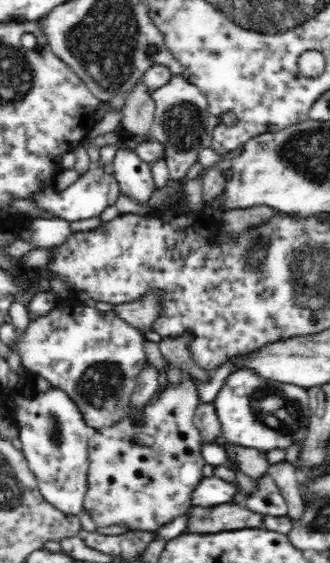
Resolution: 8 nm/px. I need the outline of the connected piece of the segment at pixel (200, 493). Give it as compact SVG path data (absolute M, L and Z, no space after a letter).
M203 477L195 487L191 496L191 506L210 507L231 503L239 487L233 482L227 482L219 477Z

